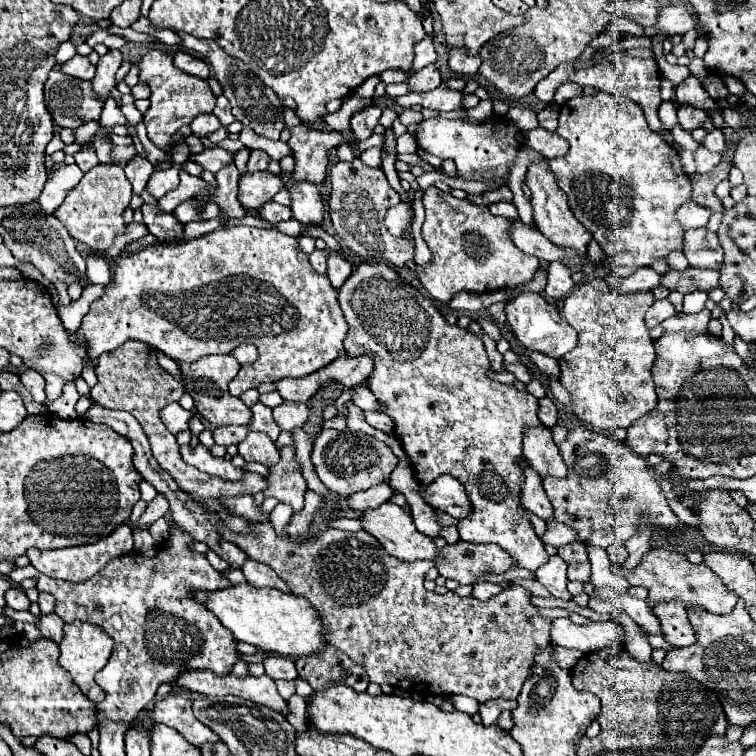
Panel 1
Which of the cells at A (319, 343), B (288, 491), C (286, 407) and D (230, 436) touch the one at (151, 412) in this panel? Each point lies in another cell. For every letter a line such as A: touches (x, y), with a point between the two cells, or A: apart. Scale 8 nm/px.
A: touches (123, 343)
B: touches (263, 484)
C: apart
D: apart

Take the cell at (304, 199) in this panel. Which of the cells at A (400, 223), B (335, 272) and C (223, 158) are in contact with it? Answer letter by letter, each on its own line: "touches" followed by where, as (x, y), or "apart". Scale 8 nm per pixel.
A: apart
B: apart
C: apart

